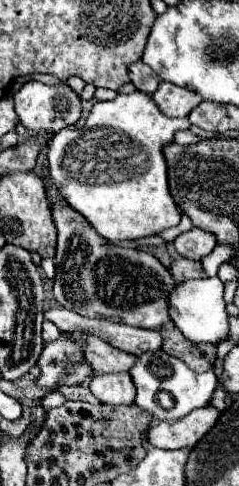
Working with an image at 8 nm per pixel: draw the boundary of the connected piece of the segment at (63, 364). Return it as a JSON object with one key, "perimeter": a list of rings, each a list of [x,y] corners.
{"perimeter":[[[63,334],[55,342],[45,344],[37,364],[41,368],[37,384],[39,388],[47,390],[53,390],[57,386],[81,384],[87,376],[93,374],[91,366],[83,358],[81,344],[75,344]]]}

